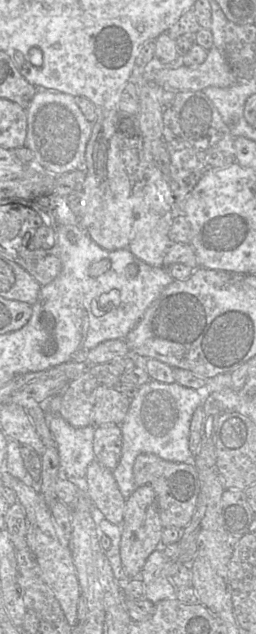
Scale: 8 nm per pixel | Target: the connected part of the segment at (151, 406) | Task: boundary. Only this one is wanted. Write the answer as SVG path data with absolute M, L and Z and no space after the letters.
M149 380L138 388L135 397L130 400L125 419L119 425L122 432L121 458L112 471L125 499L137 488L133 478L133 467L140 454L150 453L166 461L194 465L194 456L189 449L190 422L193 413L201 404L202 392L175 382L164 384Z

